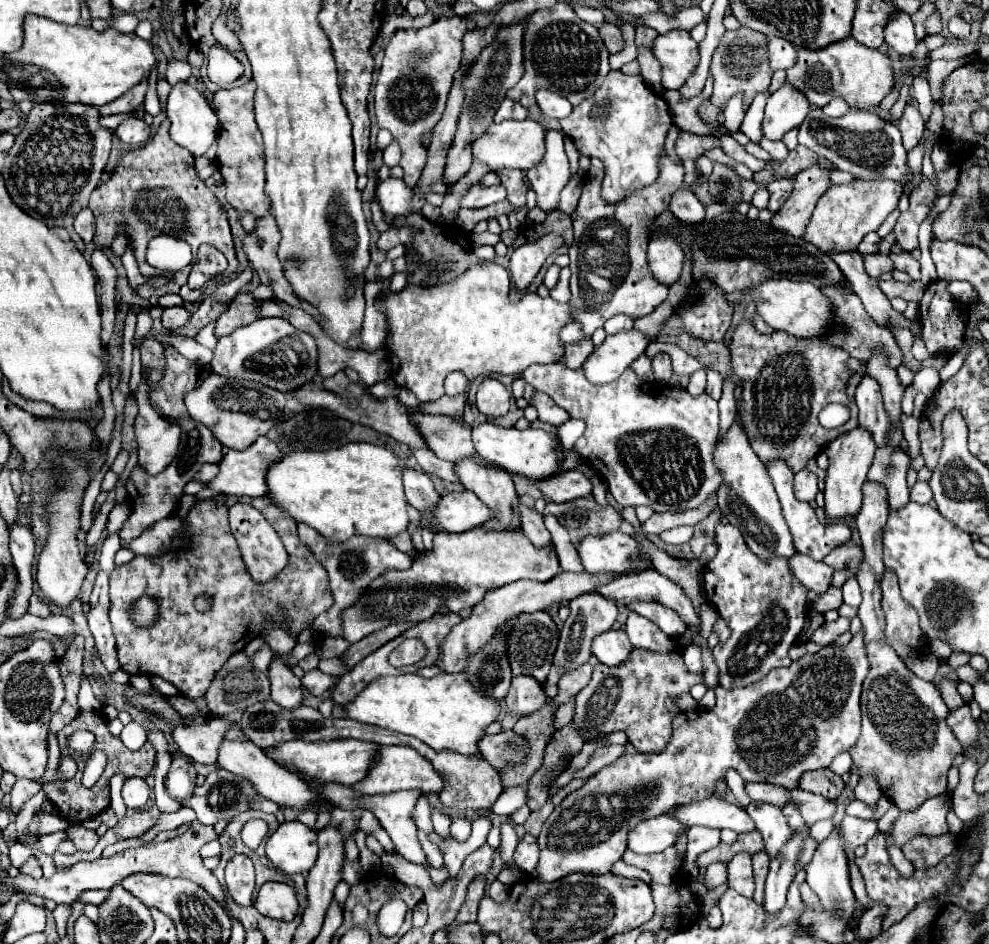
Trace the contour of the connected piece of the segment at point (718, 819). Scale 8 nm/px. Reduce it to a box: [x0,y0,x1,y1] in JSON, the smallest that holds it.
[668,795,756,833]

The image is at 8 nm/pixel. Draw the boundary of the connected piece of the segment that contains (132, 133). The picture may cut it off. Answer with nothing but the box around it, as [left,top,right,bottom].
[114,115,150,145]

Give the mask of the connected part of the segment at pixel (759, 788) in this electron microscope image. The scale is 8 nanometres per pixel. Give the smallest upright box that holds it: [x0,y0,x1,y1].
[744,783,788,807]

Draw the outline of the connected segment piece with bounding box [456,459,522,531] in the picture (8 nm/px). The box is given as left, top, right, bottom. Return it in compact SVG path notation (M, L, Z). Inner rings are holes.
M462 461L456 463L456 473L462 481L462 485L470 491L474 491L488 509L492 509L492 521L488 525L482 525L482 529L492 531L506 531L514 529L520 531L520 509L518 509L518 493L514 487L514 481L508 473L502 473L500 469L486 469L476 465L474 461Z

